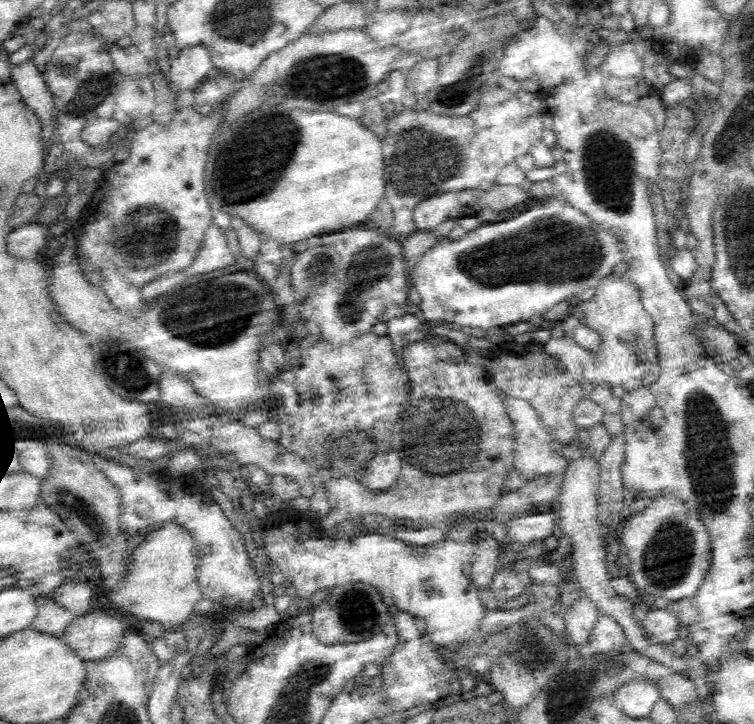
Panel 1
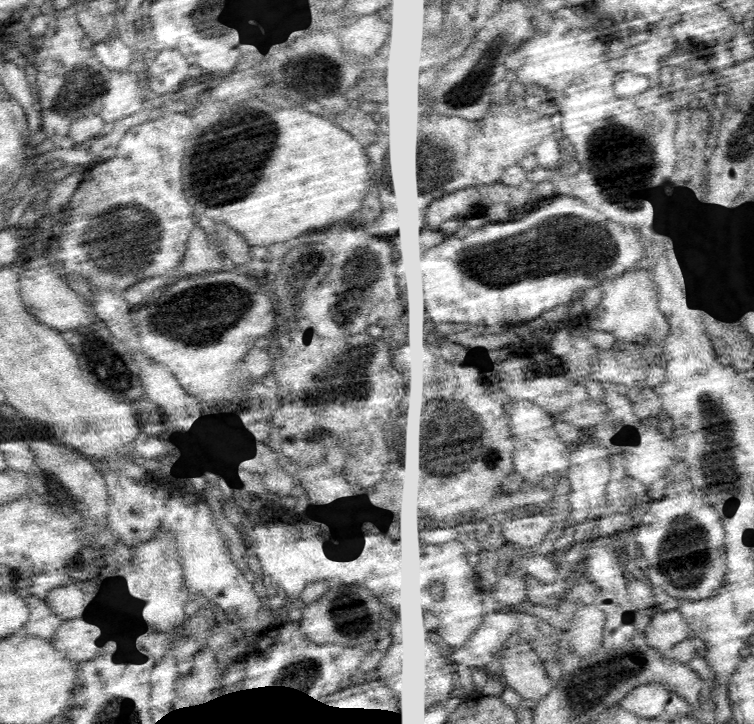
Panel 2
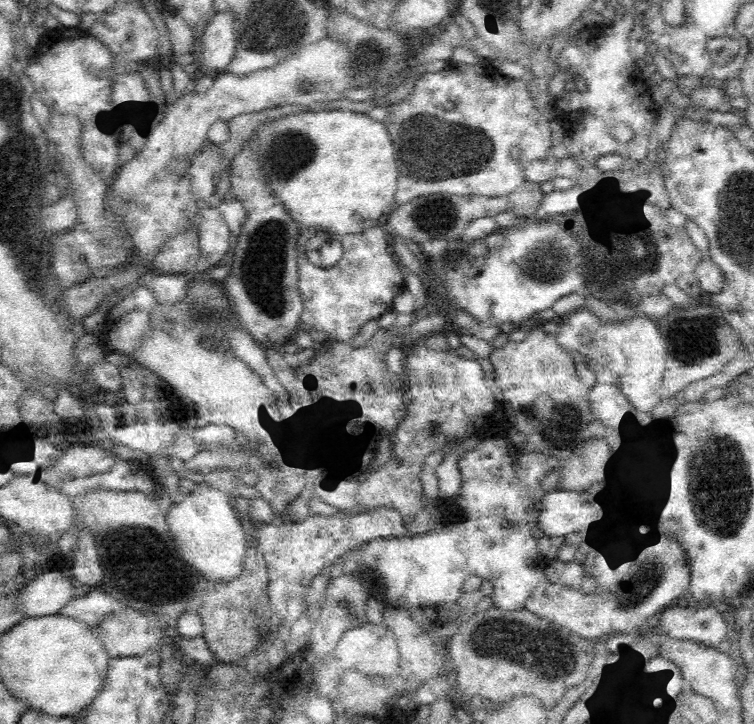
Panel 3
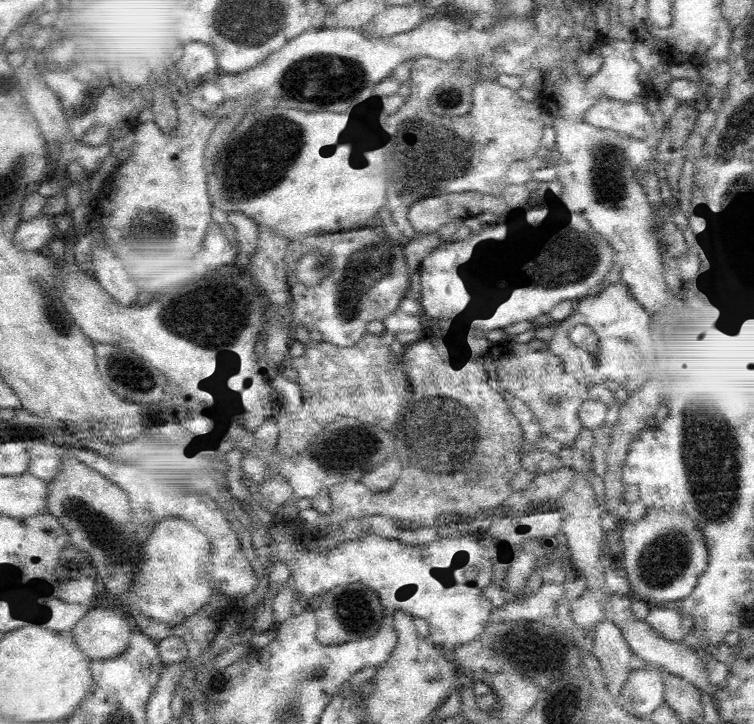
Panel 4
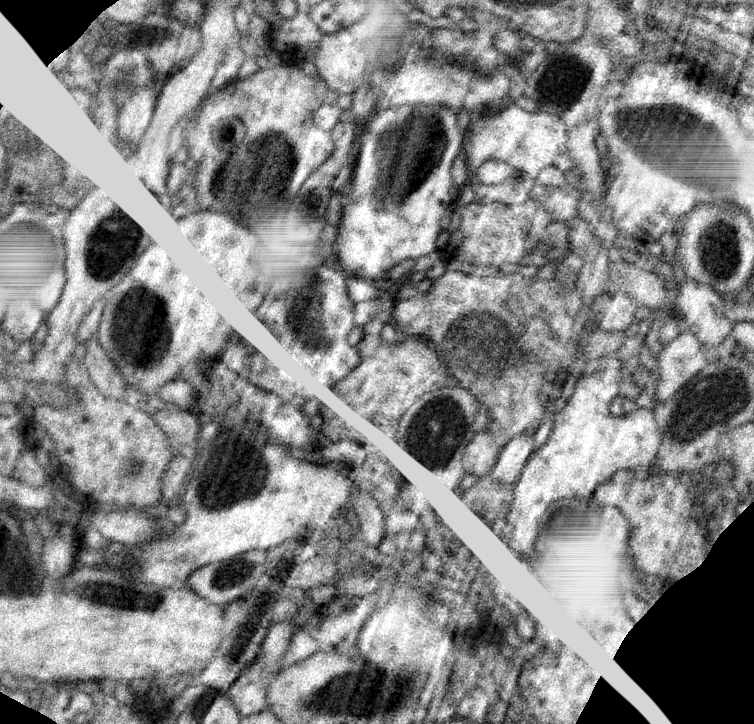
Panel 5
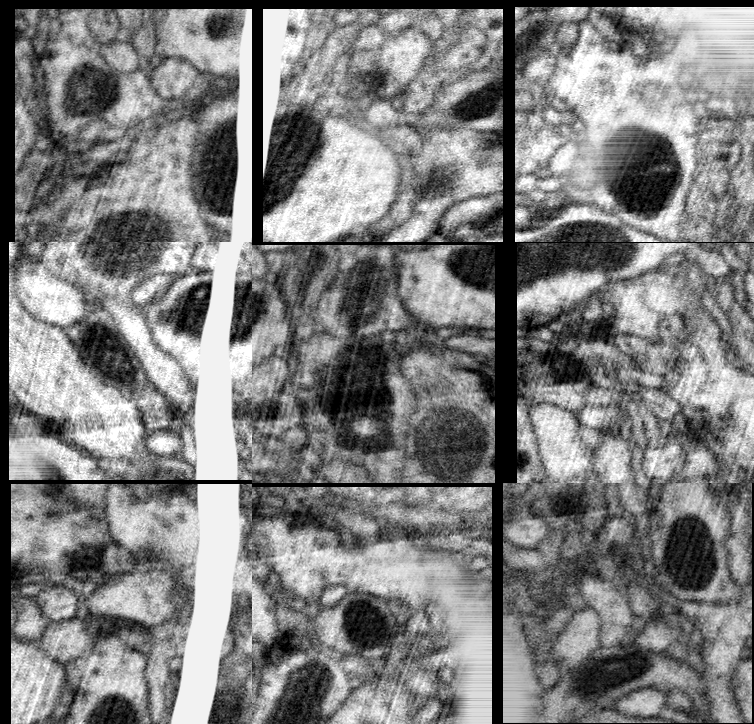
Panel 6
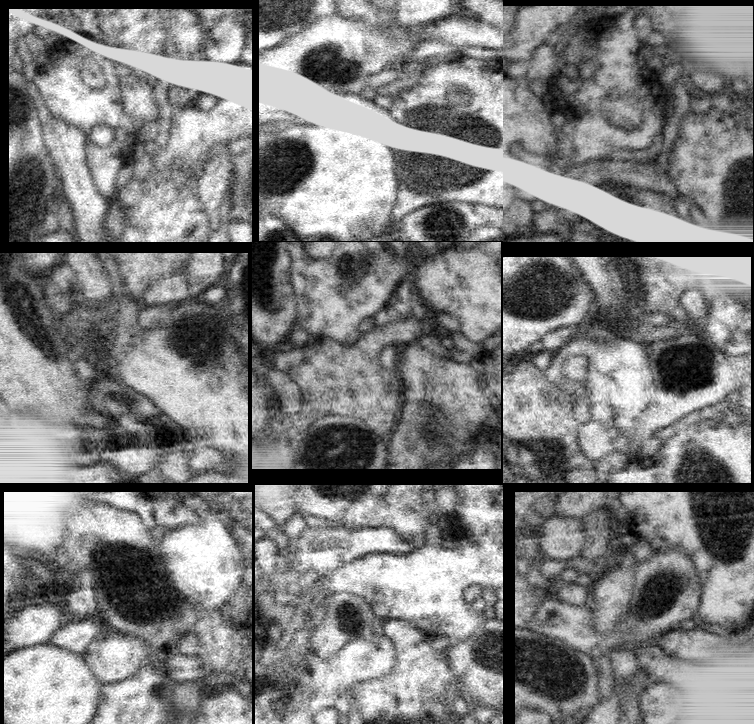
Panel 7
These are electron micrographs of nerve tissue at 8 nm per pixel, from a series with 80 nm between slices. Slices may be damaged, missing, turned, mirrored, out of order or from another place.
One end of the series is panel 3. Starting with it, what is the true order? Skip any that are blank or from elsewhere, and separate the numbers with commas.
3, 7, 5, 4, 1, 2, 6

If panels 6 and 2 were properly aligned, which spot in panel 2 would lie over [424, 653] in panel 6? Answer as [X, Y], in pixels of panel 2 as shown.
[436, 648]

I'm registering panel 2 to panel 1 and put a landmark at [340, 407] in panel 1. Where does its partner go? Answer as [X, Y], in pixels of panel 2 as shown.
[327, 407]

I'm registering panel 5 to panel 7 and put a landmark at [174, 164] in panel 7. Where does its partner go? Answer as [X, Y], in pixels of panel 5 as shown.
[67, 404]

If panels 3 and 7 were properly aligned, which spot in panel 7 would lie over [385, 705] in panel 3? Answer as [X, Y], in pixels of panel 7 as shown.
[386, 712]

